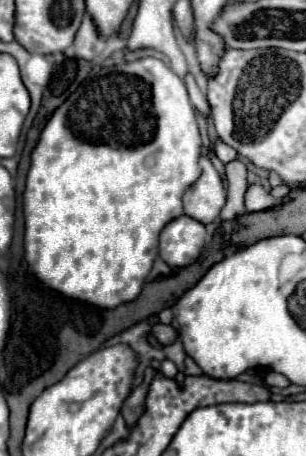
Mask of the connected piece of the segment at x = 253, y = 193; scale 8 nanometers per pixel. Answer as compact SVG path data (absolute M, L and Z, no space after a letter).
M259 183L249 185L249 189L245 193L245 209L247 211L267 211L269 207L275 207L277 203L279 203L279 199L275 199Z

